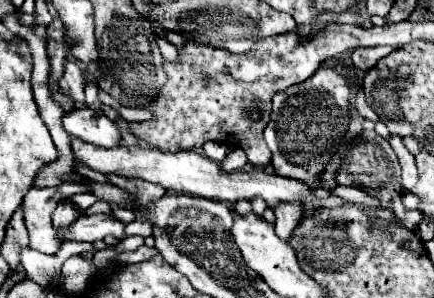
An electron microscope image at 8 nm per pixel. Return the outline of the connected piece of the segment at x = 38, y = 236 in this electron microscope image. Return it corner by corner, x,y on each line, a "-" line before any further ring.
89,178
67,182
49,190
29,190
23,198
23,214
27,220
31,248
43,254
55,256
61,248
61,240
55,236
55,228
51,226
51,214
57,208
57,200
67,198
71,194
83,192
89,186

